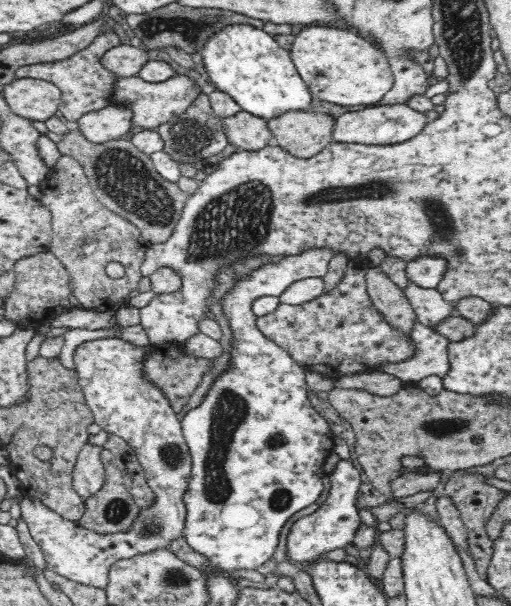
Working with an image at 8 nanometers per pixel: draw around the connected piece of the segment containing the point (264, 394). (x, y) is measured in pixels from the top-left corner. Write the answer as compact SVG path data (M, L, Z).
M309 247L303 249L299 254L285 255L279 262L262 263L261 266L249 270L243 278L237 278L233 282L233 286L219 298L219 305L221 305L221 312L225 315L229 328L231 329L231 350L229 350L230 363L227 368L219 371L205 396L203 396L203 402L199 402L199 406L191 408L187 411L187 414L181 418L180 425L182 426L182 435L185 439L185 444L189 449L189 456L191 461L191 472L188 478L187 490L183 493L182 501L185 505L186 517L184 520L184 538L188 543L188 546L195 549L195 552L203 554L207 557L207 560L211 561L211 565L219 566L219 569L227 569L232 571L235 569L256 569L261 566L266 560L272 558L277 550L279 538L281 536L281 528L283 525L299 510L311 506L323 492L325 484L323 484L323 478L327 474L323 471L323 464L325 460L332 454L333 438L334 434L327 425L327 421L319 415L311 404L311 396L309 394L307 381L305 381L305 370L295 364L290 354L280 347L275 342L272 342L263 332L259 331L256 326L257 315L253 313L253 304L264 296L276 296L279 297L288 287L293 288L300 282L305 280L315 280L316 278L322 278L327 273L327 269L331 259L335 258L335 251L329 247Z

